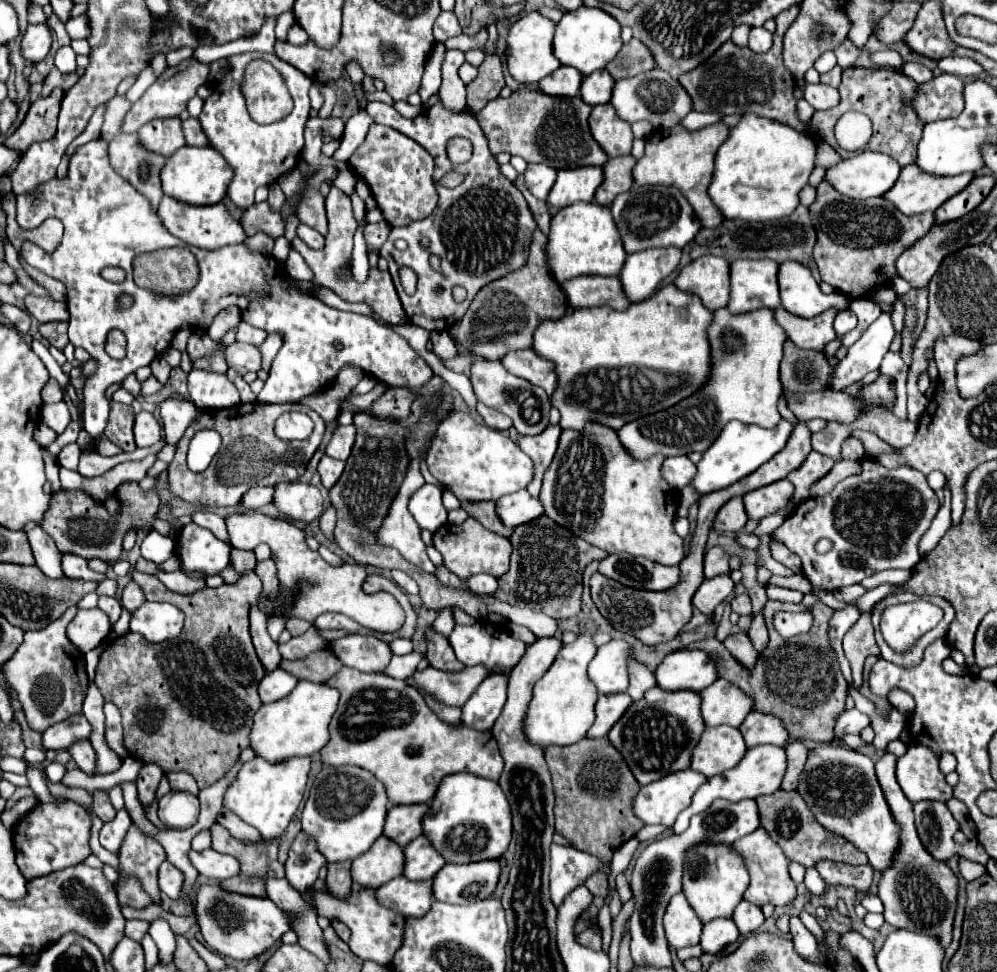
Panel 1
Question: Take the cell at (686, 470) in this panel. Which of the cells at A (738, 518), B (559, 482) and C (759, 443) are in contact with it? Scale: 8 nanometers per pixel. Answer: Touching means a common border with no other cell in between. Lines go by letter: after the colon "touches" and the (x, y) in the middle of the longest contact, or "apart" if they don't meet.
A: apart
B: touches (665, 479)
C: touches (693, 475)

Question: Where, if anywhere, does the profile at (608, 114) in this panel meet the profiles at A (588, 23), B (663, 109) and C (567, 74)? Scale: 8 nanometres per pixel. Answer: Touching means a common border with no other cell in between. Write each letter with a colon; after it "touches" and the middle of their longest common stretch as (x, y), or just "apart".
A: apart
B: touches (618, 115)
C: apart

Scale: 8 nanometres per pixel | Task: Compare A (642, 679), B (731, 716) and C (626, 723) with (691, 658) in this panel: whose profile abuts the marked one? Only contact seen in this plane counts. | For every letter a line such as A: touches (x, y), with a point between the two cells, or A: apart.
A: touches (654, 677)
B: touches (708, 685)
C: touches (676, 691)

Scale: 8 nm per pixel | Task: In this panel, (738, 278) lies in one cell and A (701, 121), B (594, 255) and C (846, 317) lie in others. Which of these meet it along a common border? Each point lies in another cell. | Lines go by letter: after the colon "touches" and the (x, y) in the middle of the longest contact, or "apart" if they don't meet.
A: apart
B: apart
C: apart

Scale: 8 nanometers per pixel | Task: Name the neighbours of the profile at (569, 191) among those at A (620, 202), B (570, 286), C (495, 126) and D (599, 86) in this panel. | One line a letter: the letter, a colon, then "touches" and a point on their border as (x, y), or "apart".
A: apart
B: apart
C: touches (579, 167)
D: apart

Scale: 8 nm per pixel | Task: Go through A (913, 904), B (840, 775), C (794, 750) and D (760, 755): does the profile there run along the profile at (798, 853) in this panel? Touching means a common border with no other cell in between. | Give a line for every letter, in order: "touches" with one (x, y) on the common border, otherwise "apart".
A: apart
B: touches (829, 829)
C: touches (787, 790)
D: touches (767, 793)

